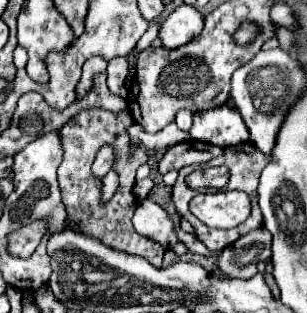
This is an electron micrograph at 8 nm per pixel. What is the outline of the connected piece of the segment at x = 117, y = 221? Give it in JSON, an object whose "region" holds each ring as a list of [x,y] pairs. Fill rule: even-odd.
{"region":[[[85,108],[81,110],[77,116],[73,116],[63,128],[61,128],[61,138],[63,138],[63,150],[65,150],[65,158],[59,166],[59,188],[61,188],[61,198],[63,204],[67,208],[67,214],[71,218],[71,222],[75,222],[79,226],[79,230],[91,238],[95,238],[97,242],[103,242],[105,246],[113,248],[113,250],[121,250],[127,254],[135,254],[145,258],[151,266],[161,268],[163,262],[163,246],[151,238],[145,238],[141,234],[135,232],[131,218],[135,212],[135,196],[133,196],[133,184],[135,184],[135,170],[147,162],[147,154],[143,150],[137,150],[133,154],[133,158],[127,158],[127,150],[129,150],[129,134],[127,128],[133,124],[133,118],[129,114],[127,108],[115,112],[103,110],[103,108]],[[103,142],[111,144],[113,148],[119,150],[119,188],[115,192],[115,196],[107,202],[101,204],[99,196],[101,196],[101,180],[97,180],[91,174],[91,164],[95,160],[95,154],[99,150],[99,146],[103,146]]]}

